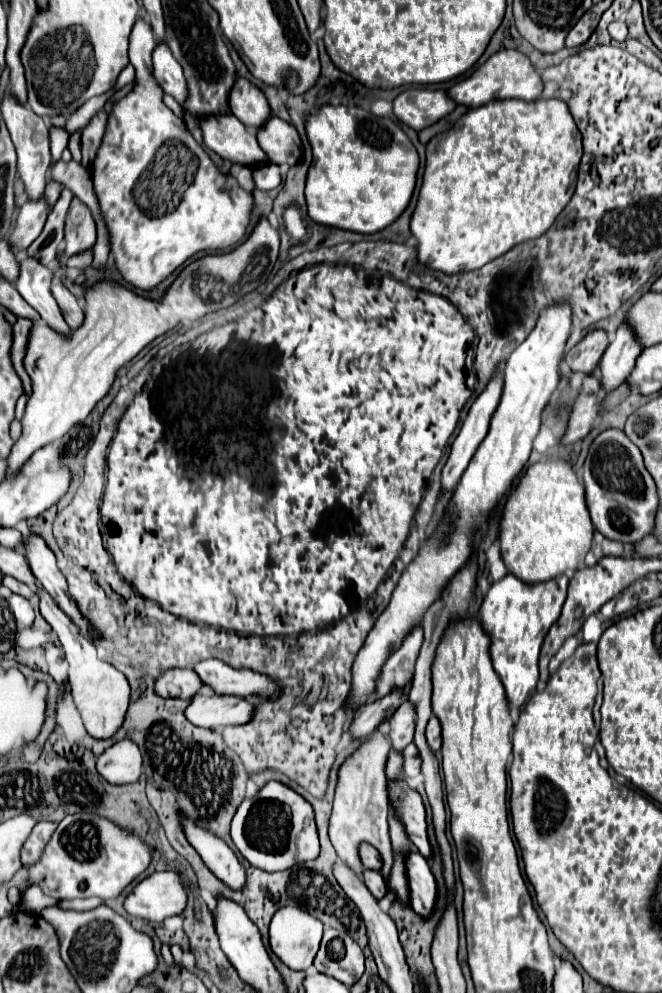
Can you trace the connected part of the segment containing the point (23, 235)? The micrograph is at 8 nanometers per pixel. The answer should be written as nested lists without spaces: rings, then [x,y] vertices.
[[[28,200],[20,206],[18,210],[18,218],[16,218],[16,226],[10,234],[10,246],[16,250],[20,248],[26,250],[42,232],[44,228],[44,222],[46,222],[46,216],[48,216],[48,206],[44,204],[44,200]]]

